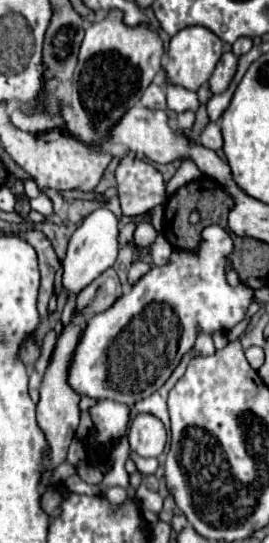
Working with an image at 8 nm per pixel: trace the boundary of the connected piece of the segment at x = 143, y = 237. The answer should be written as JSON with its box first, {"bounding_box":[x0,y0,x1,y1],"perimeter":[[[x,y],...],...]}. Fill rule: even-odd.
{"bounding_box":[133,221,161,247],"perimeter":[[[145,221],[145,223],[141,223],[141,225],[135,229],[133,243],[137,243],[137,245],[149,245],[149,247],[151,247],[159,235],[161,235],[161,231],[157,231],[151,221]]]}

